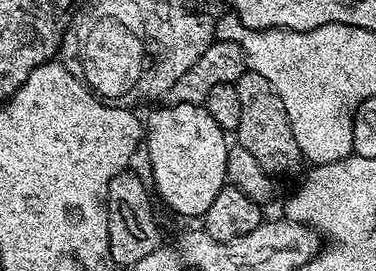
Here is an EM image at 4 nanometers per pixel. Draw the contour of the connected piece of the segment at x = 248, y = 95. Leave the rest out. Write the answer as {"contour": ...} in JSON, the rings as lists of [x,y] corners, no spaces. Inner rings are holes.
{"contour":[[[251,69],[235,84],[242,107],[242,116],[234,132],[235,141],[242,148],[246,148],[246,152],[250,152],[250,156],[254,156],[254,160],[258,160],[258,164],[262,164],[265,170],[285,170],[288,174],[294,173],[300,162],[302,163],[302,155],[298,148],[298,140],[294,140],[294,128],[290,128],[290,116],[286,116],[286,104],[282,104],[278,92],[274,92],[274,84],[270,84],[266,76]]]}

